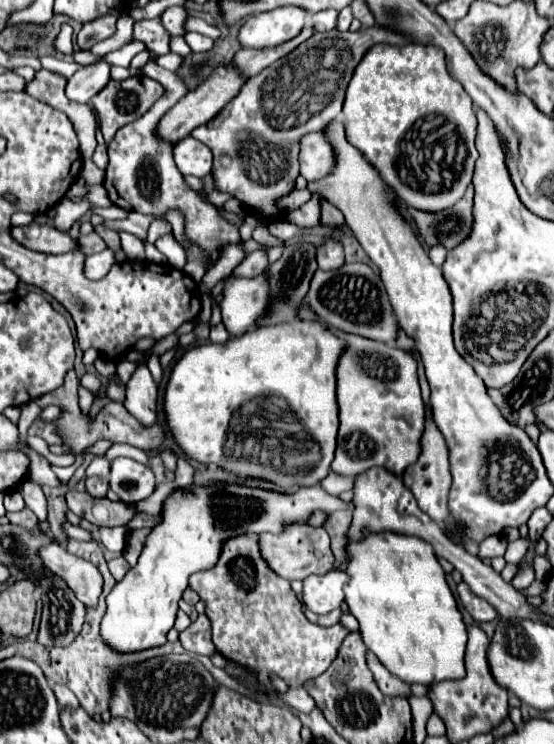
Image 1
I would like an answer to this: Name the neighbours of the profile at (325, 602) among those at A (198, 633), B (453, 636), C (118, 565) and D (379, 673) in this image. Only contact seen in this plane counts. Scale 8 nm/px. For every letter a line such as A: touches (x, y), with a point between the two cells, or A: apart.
A: apart
B: touches (345, 584)
C: apart
D: apart

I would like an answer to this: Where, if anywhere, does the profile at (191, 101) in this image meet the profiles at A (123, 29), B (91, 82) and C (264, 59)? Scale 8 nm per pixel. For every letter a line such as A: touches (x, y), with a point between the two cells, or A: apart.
A: apart
B: apart
C: touches (239, 70)

